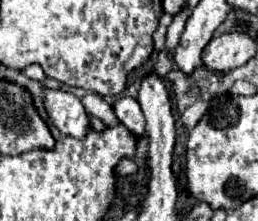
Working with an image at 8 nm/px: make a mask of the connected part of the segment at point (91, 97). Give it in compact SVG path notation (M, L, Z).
M89 92L81 102L83 102L85 110L87 110L91 116L103 120L107 126L117 126L117 124L119 124L117 116L113 114L113 108L111 108L111 106L109 106L101 96L99 96L99 94Z

